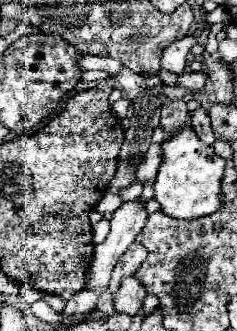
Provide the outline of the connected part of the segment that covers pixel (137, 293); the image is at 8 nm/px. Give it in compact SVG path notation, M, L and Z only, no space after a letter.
M130 276L122 280L116 296L114 296L114 310L116 312L126 312L126 314L136 314L142 308L142 300L146 296L146 290L140 286L140 282Z

